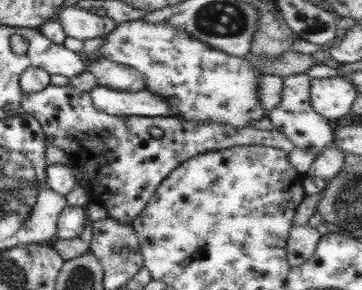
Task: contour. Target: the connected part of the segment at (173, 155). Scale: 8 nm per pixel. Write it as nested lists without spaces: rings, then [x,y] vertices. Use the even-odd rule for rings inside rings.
[[[48,84],[40,91],[23,93],[20,97],[20,107],[24,114],[30,115],[34,120],[38,121],[40,128],[42,128],[42,134],[46,137],[46,143],[57,147],[62,152],[73,155],[77,167],[86,175],[85,191],[89,199],[105,208],[108,217],[125,224],[130,224],[134,216],[142,211],[158,185],[170,172],[195,155],[206,153],[206,151],[218,151],[218,149],[229,149],[230,147],[242,145],[272,147],[284,152],[284,154],[294,149],[294,145],[286,136],[274,129],[260,131],[251,126],[234,129],[216,122],[192,123],[176,117],[146,118],[107,115],[94,109],[88,92],[76,91],[69,85],[54,86]],[[151,127],[162,131],[160,140],[150,137],[148,130]]]

